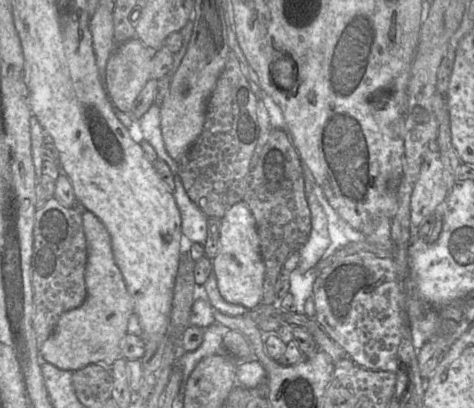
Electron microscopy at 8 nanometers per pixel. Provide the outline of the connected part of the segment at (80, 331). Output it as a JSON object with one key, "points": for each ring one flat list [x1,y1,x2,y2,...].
{"points":[[92,213,82,215,87,243,85,269,86,299,79,307,64,312,52,334,39,346,41,360,74,372,92,363,111,366,121,356,121,341,134,313,133,299,115,262,113,245,105,225]]}

